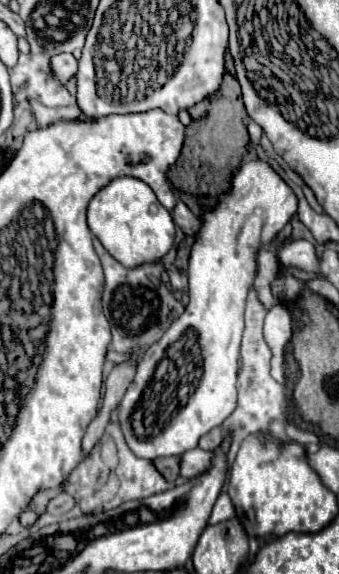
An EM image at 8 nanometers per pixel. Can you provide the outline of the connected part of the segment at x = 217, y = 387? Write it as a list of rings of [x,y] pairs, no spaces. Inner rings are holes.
[[[247,155],[233,175],[231,191],[221,197],[221,203],[205,213],[203,229],[193,245],[189,257],[189,303],[179,319],[165,331],[165,335],[153,343],[137,365],[135,379],[127,387],[117,413],[121,431],[129,449],[141,459],[157,459],[183,455],[197,447],[199,439],[213,427],[219,427],[233,411],[237,403],[237,371],[239,371],[239,347],[243,335],[243,309],[245,297],[255,279],[255,255],[263,243],[269,243],[285,223],[297,211],[297,195],[293,189],[273,171],[273,167],[257,155]]]

